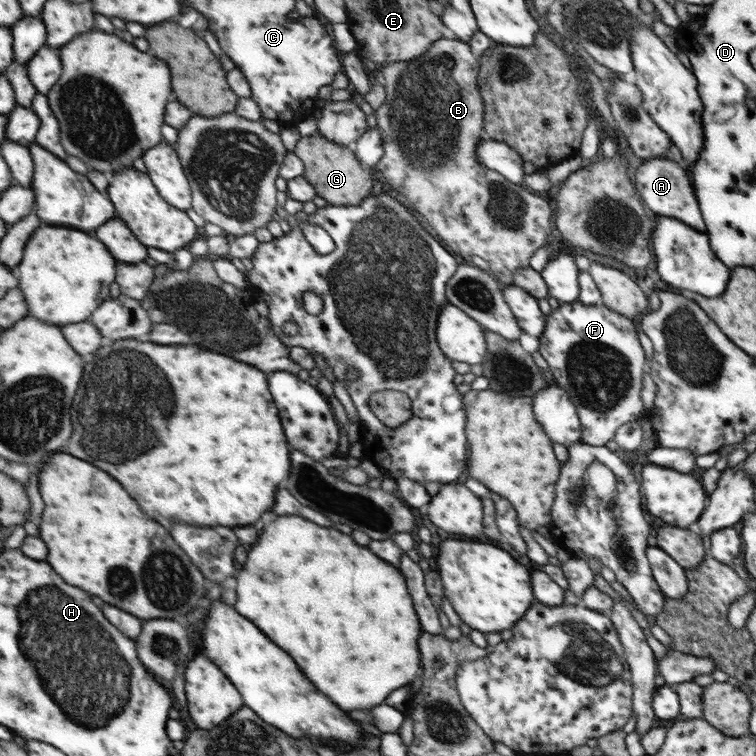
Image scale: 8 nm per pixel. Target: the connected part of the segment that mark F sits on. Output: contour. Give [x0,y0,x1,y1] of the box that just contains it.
[538,301,643,445]

